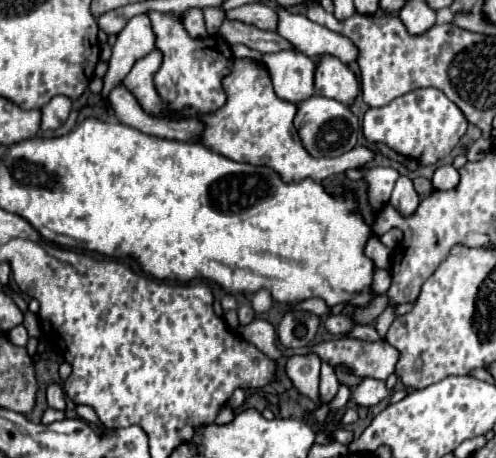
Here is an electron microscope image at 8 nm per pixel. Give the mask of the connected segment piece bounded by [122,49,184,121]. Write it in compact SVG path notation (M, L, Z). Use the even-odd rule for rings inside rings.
M154 49L152 53L148 53L146 57L142 57L132 67L132 71L126 75L126 79L122 83L132 91L132 95L138 99L140 107L148 115L158 117L158 119L180 121L180 119L184 119L184 115L172 111L168 107L168 103L162 101L162 97L158 95L158 91L154 87L154 75L160 69L160 65L162 65L162 51Z

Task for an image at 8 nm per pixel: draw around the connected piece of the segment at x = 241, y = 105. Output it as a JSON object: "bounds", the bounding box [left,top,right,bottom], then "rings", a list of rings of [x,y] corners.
{"bounds":[198,59,372,183],"rings":[[[236,59],[230,67],[230,73],[222,77],[222,87],[226,91],[226,103],[214,113],[200,115],[204,129],[198,135],[198,143],[214,153],[238,163],[268,167],[276,171],[286,183],[302,179],[324,181],[326,177],[346,169],[362,167],[372,159],[372,151],[366,147],[354,147],[340,157],[312,157],[302,147],[302,141],[294,131],[294,115],[298,107],[276,97],[266,67],[254,59]]]}

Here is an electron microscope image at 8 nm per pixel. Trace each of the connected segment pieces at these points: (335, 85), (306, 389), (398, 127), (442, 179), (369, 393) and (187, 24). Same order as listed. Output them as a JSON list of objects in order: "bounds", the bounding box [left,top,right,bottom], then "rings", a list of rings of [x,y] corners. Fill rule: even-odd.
[{"bounds":[314,55,360,105],"rings":[[[322,55],[316,59],[314,89],[316,95],[336,99],[344,105],[350,105],[360,91],[354,73],[332,55]]]},{"bounds":[286,353,322,403],"rings":[[[308,353],[308,355],[294,355],[290,357],[290,361],[286,363],[286,373],[292,379],[294,387],[308,395],[312,401],[320,403],[320,395],[318,395],[318,381],[320,381],[320,365],[322,361],[318,359],[316,353]]]},{"bounds":[362,89,468,165],"rings":[[[414,89],[392,103],[368,109],[362,121],[366,141],[380,141],[398,155],[416,159],[420,165],[434,165],[448,157],[468,129],[464,113],[440,89]]]},{"bounds":[432,165,460,191],"rings":[[[442,165],[442,167],[436,169],[432,183],[434,183],[434,187],[436,187],[438,191],[448,191],[448,189],[454,189],[454,187],[458,185],[458,179],[460,179],[460,175],[458,175],[456,167],[452,167],[452,165]]]},{"bounds":[348,379,390,407],"rings":[[[362,379],[362,383],[352,391],[352,399],[348,407],[372,407],[386,399],[390,391],[386,389],[386,381],[380,379]]]},{"bounds":[184,9,202,39],"rings":[[[188,9],[184,13],[184,29],[188,31],[190,37],[200,39],[202,37],[202,11],[200,9]]]}]

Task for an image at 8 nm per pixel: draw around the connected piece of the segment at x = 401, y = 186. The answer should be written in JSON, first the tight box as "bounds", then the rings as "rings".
{"bounds":[388,177,420,217],"rings":[[[400,177],[400,179],[396,181],[396,187],[394,187],[392,197],[390,197],[388,203],[390,203],[398,213],[402,213],[404,217],[414,215],[414,211],[418,209],[420,199],[418,199],[418,193],[414,191],[412,181],[410,181],[408,177]]]}

